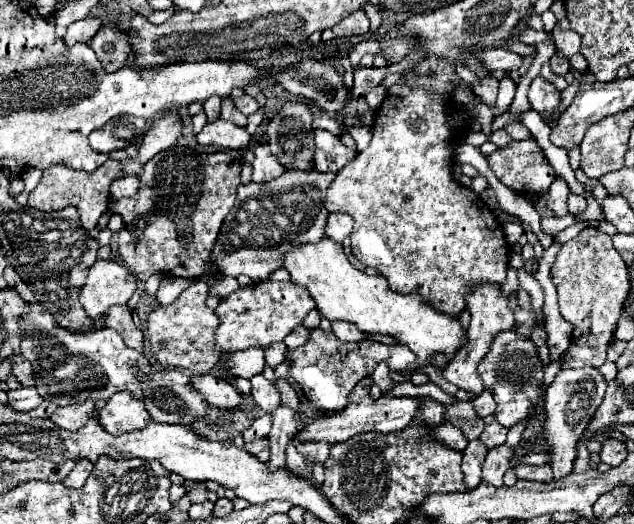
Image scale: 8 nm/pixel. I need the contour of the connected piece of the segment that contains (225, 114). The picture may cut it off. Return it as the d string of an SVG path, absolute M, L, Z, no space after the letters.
M224 98L220 118L230 120L230 122L236 122L238 126L246 126L246 124L248 124L248 118L246 118L242 112L238 112L238 110L236 110L236 106L232 104L232 100L230 100L230 98Z

